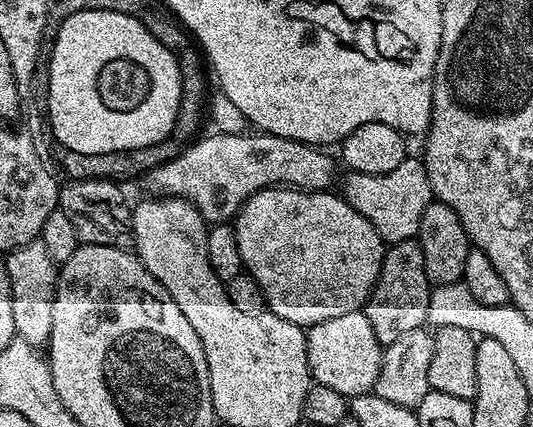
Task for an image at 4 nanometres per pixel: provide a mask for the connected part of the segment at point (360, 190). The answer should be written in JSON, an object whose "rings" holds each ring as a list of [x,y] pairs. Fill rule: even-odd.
{"rings":[[[409,157],[398,165],[398,169],[390,169],[390,173],[367,175],[353,171],[345,174],[342,198],[379,233],[385,244],[416,239],[420,234],[422,213],[426,213],[428,204],[434,196],[430,189],[430,181],[426,177],[426,169],[419,158]]]}

